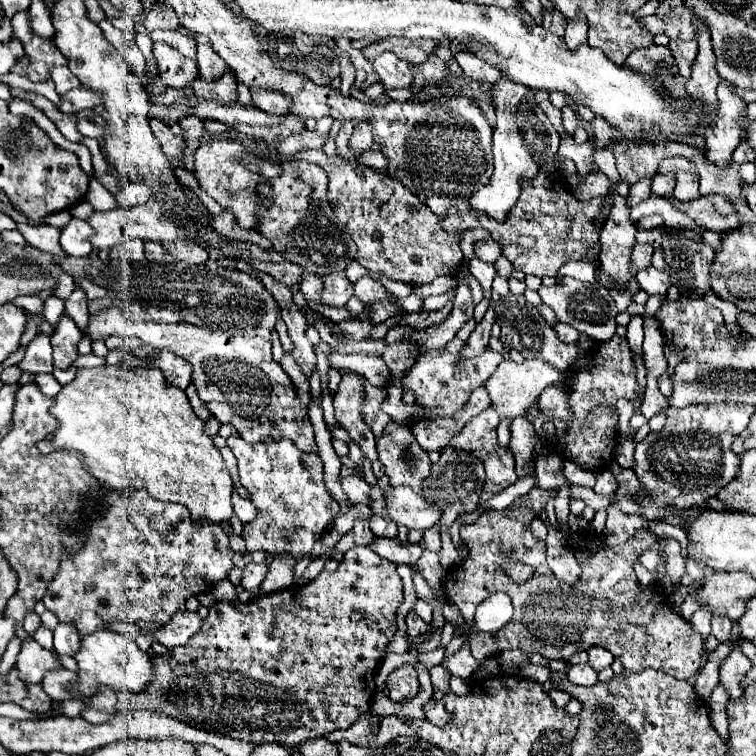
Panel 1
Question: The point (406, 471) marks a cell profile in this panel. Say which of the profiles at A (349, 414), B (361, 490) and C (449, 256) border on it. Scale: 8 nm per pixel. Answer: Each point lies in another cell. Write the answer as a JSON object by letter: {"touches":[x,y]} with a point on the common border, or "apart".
{"A":{"touches":[376,449]},"B":"apart","C":"apart"}

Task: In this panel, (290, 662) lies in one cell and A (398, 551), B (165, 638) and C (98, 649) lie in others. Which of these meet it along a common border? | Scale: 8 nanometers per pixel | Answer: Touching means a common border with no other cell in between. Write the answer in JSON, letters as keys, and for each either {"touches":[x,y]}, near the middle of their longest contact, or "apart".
{"A":{"touches":[381,556]},"B":{"touches":[189,637]},"C":{"touches":[147,685]}}

